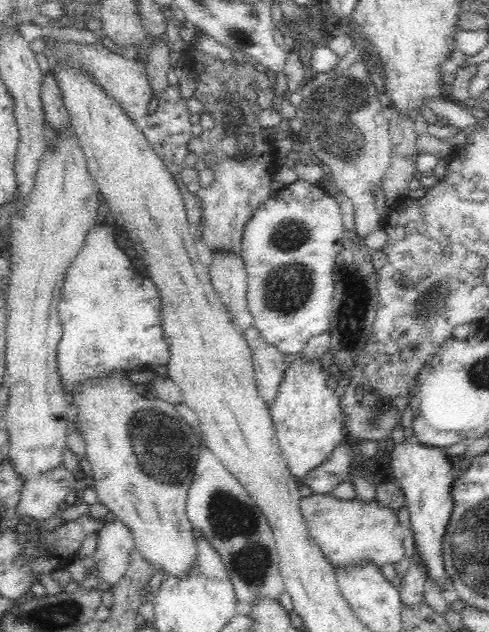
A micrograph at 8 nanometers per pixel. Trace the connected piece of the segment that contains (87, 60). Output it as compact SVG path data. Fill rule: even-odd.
M54 40L45 45L43 54L46 55L50 64L56 63L58 59L71 59L73 65L83 67L89 73L100 87L106 90L108 96L116 101L116 104L122 106L122 110L132 118L134 123L143 124L150 115L153 106L153 90L150 88L150 82L146 73L144 62L135 60L134 58L124 58L121 54L113 53L108 48L102 46L100 41L90 45L63 42L62 40Z

